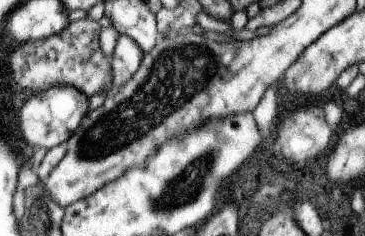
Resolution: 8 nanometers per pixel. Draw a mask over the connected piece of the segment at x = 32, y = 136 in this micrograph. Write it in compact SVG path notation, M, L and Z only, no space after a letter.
M70 84L50 86L46 91L35 93L20 107L18 127L22 131L22 139L30 145L32 151L40 147L48 150L66 141L74 133L87 109L88 98L77 87Z

